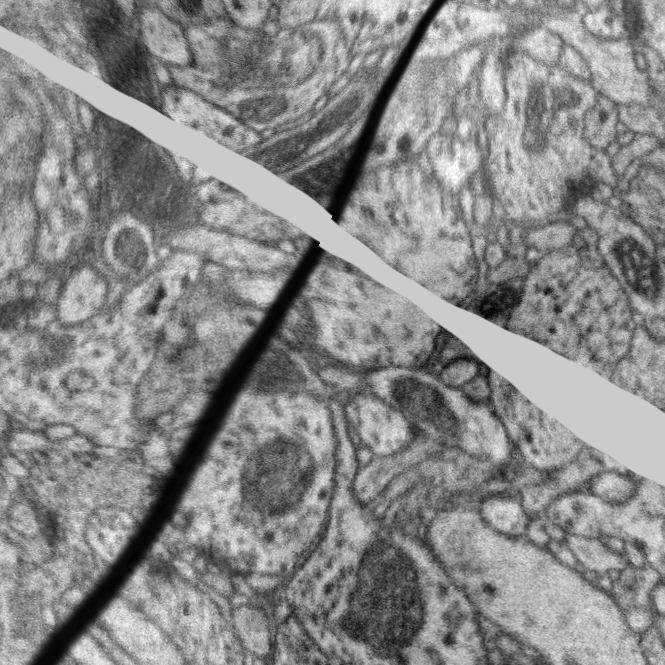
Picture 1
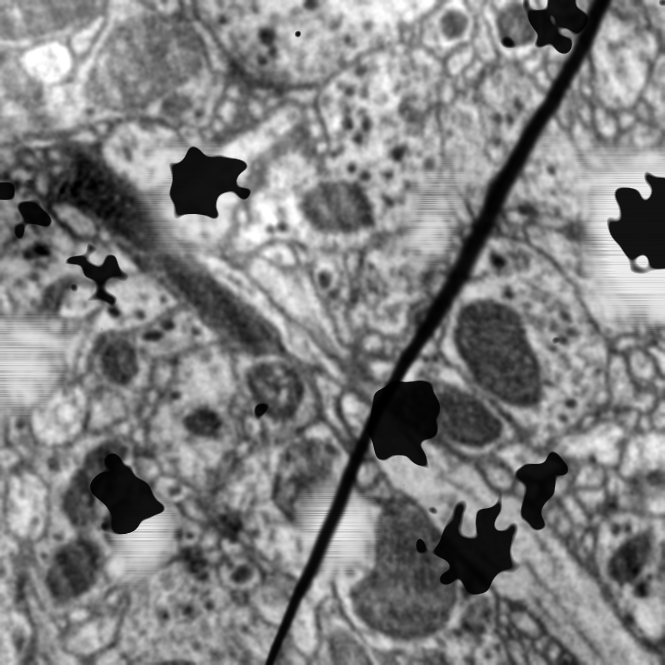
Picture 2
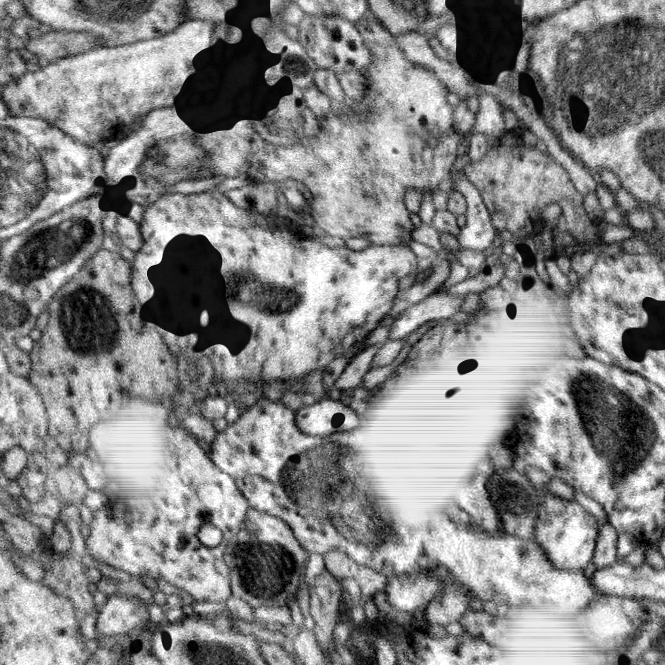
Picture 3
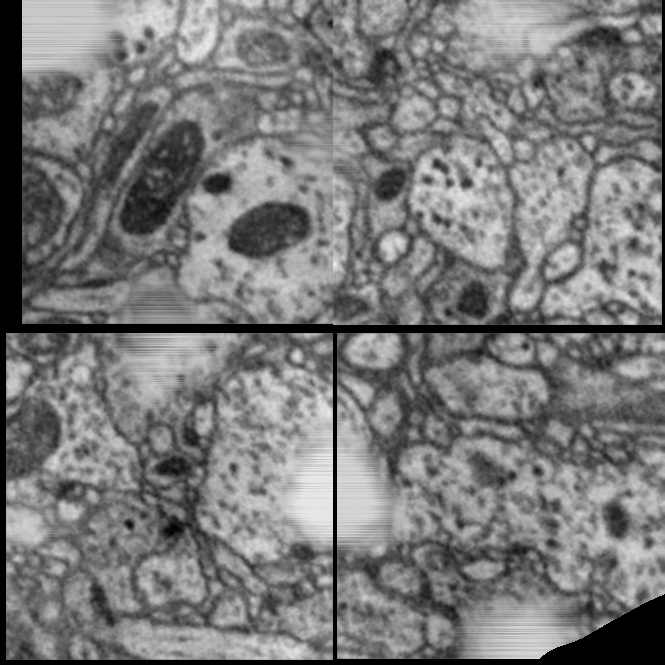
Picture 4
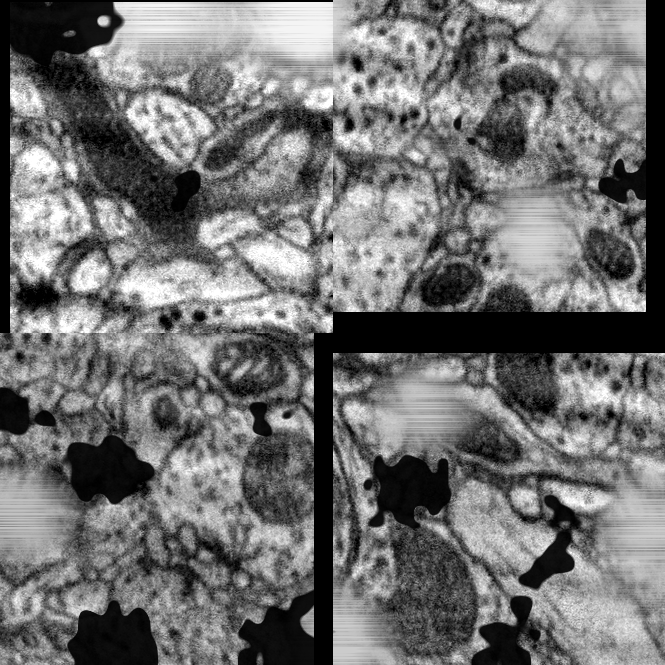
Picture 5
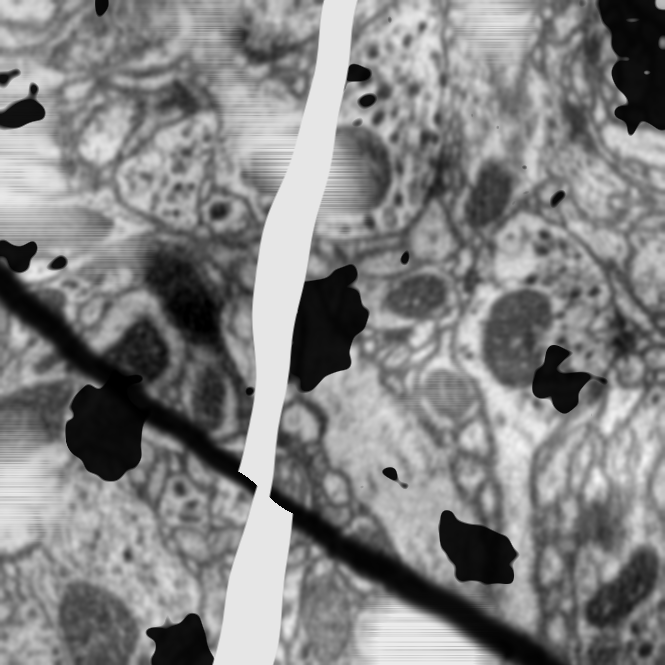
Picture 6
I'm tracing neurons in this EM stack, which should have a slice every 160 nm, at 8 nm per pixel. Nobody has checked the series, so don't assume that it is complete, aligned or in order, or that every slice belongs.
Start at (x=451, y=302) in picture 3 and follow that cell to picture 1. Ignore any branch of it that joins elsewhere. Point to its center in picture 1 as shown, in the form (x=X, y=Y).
(x=458, y=374)

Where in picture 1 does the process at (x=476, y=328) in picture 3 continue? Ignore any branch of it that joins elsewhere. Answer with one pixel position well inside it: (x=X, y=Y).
(x=656, y=375)

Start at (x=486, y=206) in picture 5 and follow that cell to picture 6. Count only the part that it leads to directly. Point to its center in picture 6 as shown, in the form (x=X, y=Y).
(x=429, y=237)

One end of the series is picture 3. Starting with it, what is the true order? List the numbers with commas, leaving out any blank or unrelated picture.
3, 4, 1, 5, 2, 6

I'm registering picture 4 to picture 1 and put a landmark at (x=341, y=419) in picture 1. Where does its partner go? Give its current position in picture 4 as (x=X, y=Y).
(x=325, y=373)

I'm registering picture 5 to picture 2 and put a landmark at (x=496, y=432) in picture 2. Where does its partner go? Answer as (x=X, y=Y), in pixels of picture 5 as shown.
(x=523, y=458)

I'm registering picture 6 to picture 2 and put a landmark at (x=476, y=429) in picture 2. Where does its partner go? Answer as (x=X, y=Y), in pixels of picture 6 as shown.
(x=464, y=407)

